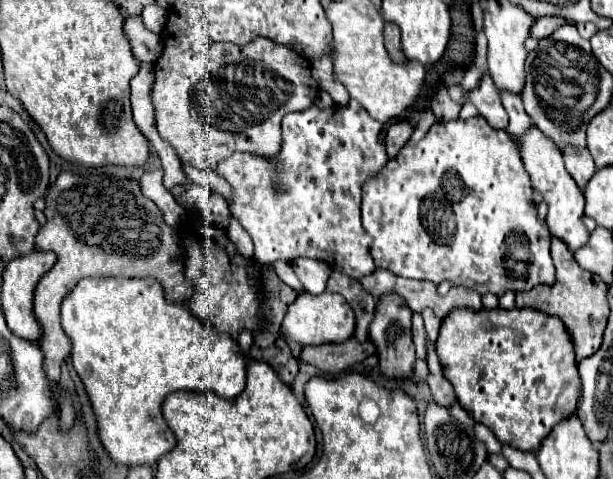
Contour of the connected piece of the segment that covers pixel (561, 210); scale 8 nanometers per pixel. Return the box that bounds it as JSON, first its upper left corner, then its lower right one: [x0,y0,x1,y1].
[519,126,589,252]

